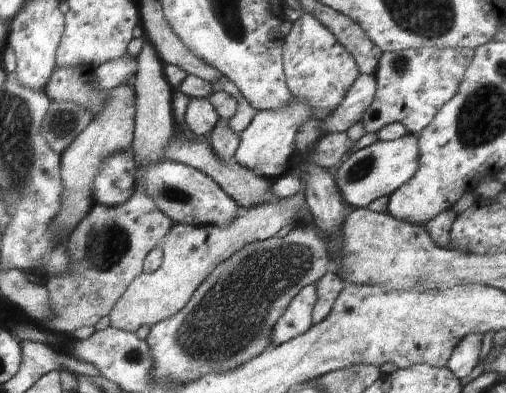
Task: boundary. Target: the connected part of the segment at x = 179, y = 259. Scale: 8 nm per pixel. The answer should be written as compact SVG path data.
M305 186L293 198L279 200L267 206L255 206L251 210L242 210L231 226L215 228L212 226L191 226L175 224L166 234L162 245L162 263L152 273L142 272L122 294L121 300L107 315L110 326L116 329L136 333L141 326L157 325L169 320L179 310L185 308L190 298L197 292L198 286L225 262L231 254L243 250L243 246L273 238L286 225L295 220L297 212L306 204Z

